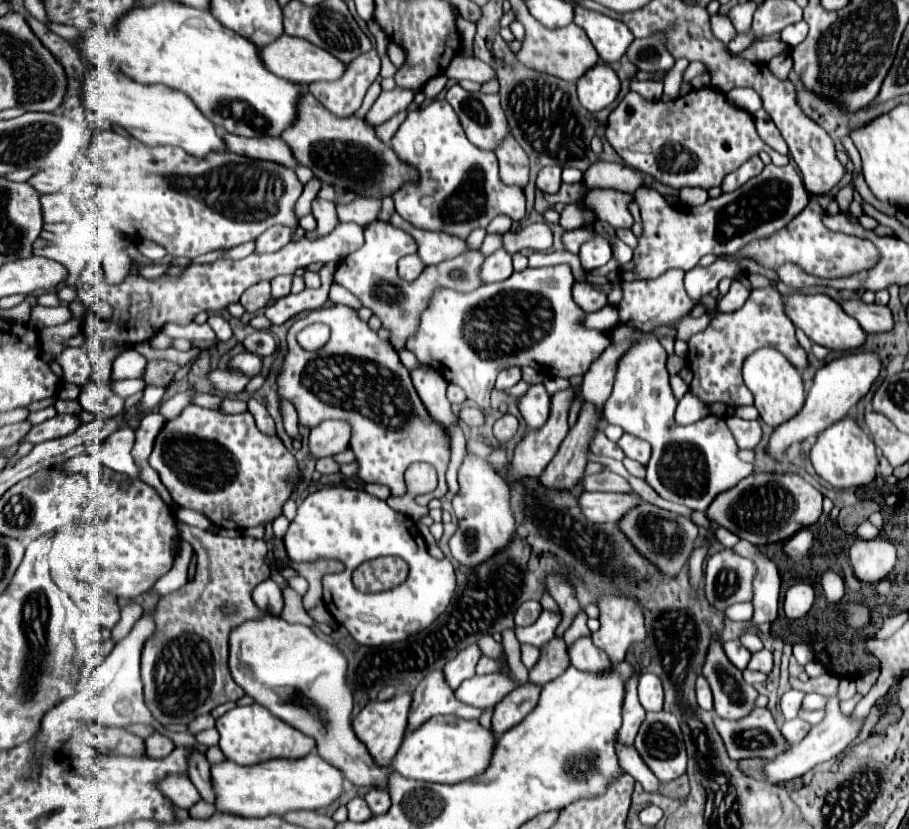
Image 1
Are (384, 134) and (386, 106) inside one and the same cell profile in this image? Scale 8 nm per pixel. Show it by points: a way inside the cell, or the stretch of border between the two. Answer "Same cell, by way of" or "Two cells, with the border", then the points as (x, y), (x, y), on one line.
Two cells, with the border (374, 127), (387, 122), (387, 120), (396, 116), (399, 112), (406, 111)

